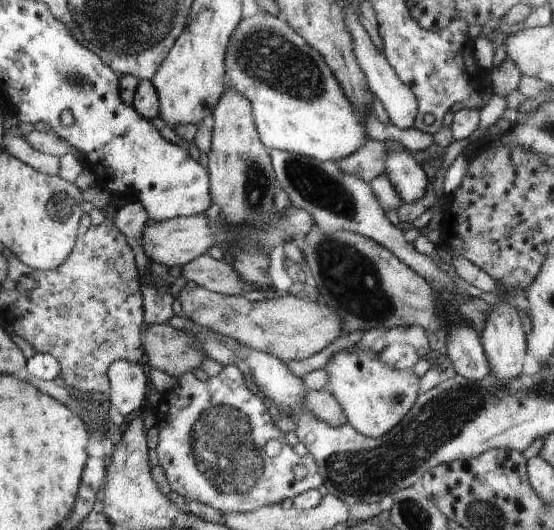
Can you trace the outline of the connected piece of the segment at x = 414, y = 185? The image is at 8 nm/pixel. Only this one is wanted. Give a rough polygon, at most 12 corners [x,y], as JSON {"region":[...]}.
{"region":[[404,146],[389,149],[385,172],[402,204],[429,184]]}

